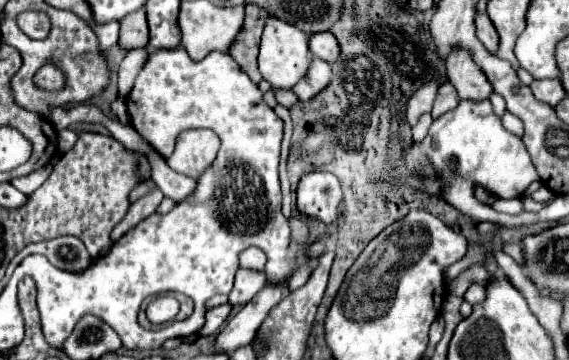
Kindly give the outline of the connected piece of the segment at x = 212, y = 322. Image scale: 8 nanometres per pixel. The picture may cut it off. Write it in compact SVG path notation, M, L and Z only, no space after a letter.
M226 302L222 306L218 306L216 310L210 310L206 312L206 324L204 328L200 330L200 336L210 336L210 334L216 334L220 330L220 326L226 322L228 314L232 312L232 304Z

